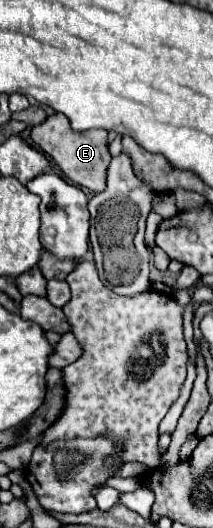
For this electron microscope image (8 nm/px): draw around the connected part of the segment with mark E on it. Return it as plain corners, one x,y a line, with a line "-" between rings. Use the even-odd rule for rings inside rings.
54,113
42,125
36,125
32,129
30,137
48,157
52,157
58,163
62,173
72,183
76,183
80,187
88,187
94,193
98,193
106,187
106,169
110,163
110,153
108,153
104,129
90,129
90,131
76,133
76,131
72,131
66,115

